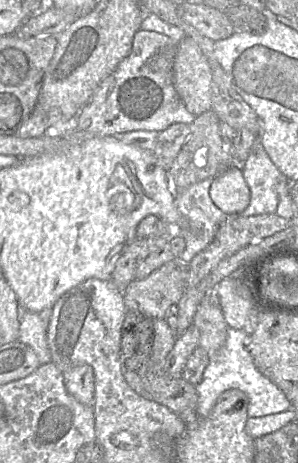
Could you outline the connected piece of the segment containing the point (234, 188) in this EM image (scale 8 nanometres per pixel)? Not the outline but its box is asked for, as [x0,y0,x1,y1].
[209,165,251,214]

